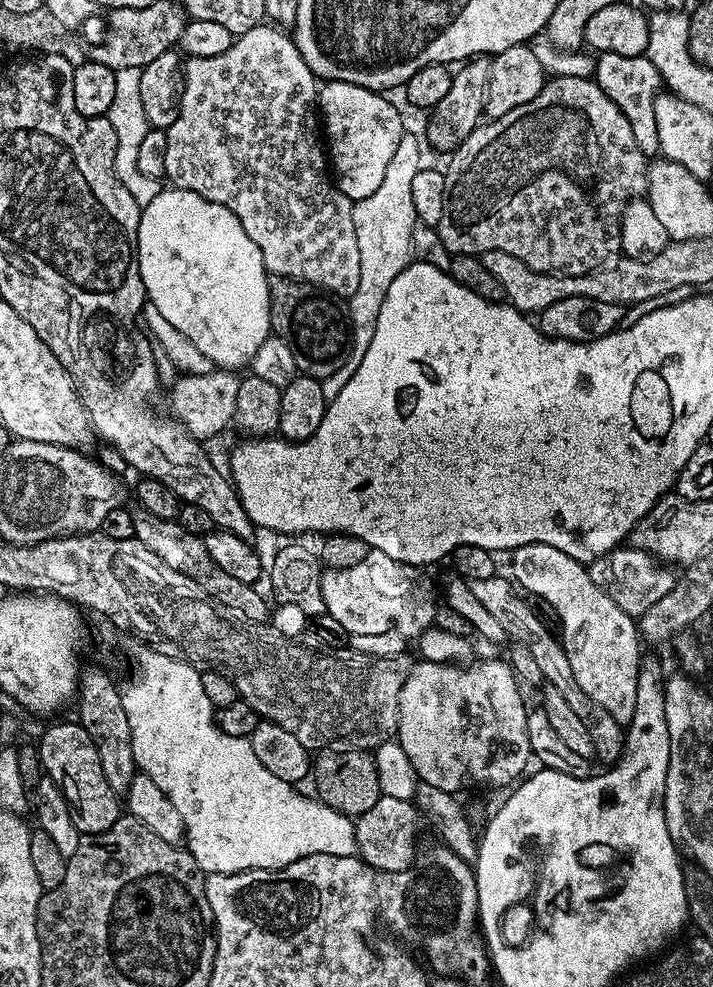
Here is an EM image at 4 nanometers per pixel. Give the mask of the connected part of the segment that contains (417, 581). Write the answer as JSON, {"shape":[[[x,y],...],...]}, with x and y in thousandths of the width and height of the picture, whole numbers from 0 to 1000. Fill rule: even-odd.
{"shape":[[[519,557],[502,573],[489,575],[461,575],[450,579],[449,593],[454,607],[454,619],[474,630],[489,645],[502,642],[564,642],[568,646],[585,646],[607,635],[607,628],[614,617],[614,604],[606,601],[606,592],[600,589],[599,579],[590,578],[585,572],[558,569],[547,565],[547,561]]]}

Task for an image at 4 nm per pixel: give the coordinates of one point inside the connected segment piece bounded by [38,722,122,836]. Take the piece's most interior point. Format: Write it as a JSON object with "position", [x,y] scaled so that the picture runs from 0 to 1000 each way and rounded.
{"position":[95,766]}

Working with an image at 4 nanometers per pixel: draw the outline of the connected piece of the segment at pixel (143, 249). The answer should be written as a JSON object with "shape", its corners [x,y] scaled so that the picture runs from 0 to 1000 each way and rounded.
{"shape":[[[231,189],[209,207],[201,208],[194,225],[191,260],[194,261],[194,274],[199,278],[206,307],[222,310],[222,318],[227,318],[227,322],[233,322],[233,326],[238,326],[238,330],[244,330],[244,334],[250,334],[250,338],[261,338],[261,342],[266,342],[266,347],[272,347],[272,351],[278,351],[278,355],[283,355],[283,359],[289,359],[289,363],[295,363],[295,367],[304,374],[337,375],[341,369],[342,372],[352,370],[362,351],[367,351],[367,347],[381,336],[381,301],[376,294],[379,277],[367,265],[367,253],[362,253],[362,249],[356,249],[356,245],[351,245],[351,237],[345,237],[345,233],[339,233],[339,225],[334,225],[334,221],[323,212],[295,205],[266,193]]]}

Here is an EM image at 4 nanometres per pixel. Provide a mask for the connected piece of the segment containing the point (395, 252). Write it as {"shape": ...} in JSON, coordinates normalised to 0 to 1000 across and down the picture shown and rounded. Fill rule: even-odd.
{"shape":[[[568,136],[558,144],[558,152],[553,152],[553,160],[547,164],[546,170],[541,172],[541,177],[536,179],[536,185],[530,187],[530,193],[525,193],[525,197],[519,197],[519,201],[508,201],[498,204],[494,209],[494,220],[496,221],[496,233],[502,237],[502,257],[508,265],[508,279],[502,282],[502,294],[496,294],[494,300],[487,301],[485,304],[485,323],[491,329],[491,352],[488,355],[488,362],[485,367],[480,367],[480,371],[474,371],[474,375],[468,375],[468,379],[453,382],[452,385],[452,399],[460,406],[467,405],[474,399],[474,395],[480,395],[480,391],[485,391],[485,387],[491,387],[491,383],[496,379],[496,375],[502,375],[502,367],[508,367],[508,362],[513,359],[513,351],[519,351],[519,342],[525,342],[525,330],[530,326],[530,314],[536,314],[536,302],[541,302],[541,294],[547,294],[547,289],[553,287],[553,282],[558,282],[558,278],[564,278],[564,274],[569,274],[574,267],[579,266],[581,256],[578,253],[578,234],[583,228],[583,214],[581,213],[581,201],[578,200],[578,189],[581,188],[581,176],[586,176],[592,169],[589,163],[589,146],[592,150],[592,142],[578,136]]]}

